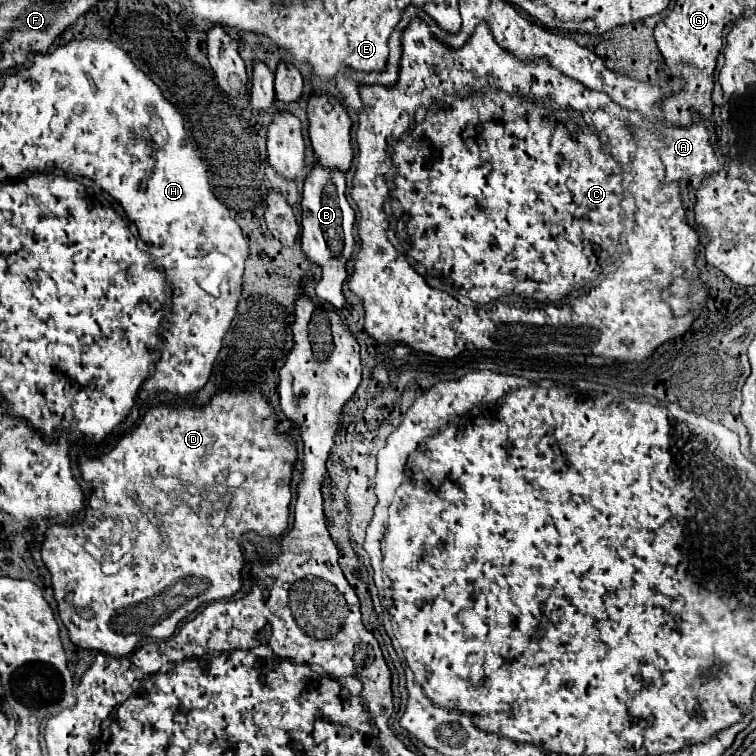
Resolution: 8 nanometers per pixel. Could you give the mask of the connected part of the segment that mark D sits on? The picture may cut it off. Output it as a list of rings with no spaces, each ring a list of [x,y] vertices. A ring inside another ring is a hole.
[[[257,389],[247,391],[247,393],[217,393],[205,407],[187,407],[187,409],[165,407],[165,405],[151,407],[145,413],[141,425],[133,433],[129,433],[125,439],[121,439],[113,447],[111,453],[107,453],[99,459],[81,457],[81,465],[79,465],[81,475],[91,489],[84,521],[77,521],[75,525],[49,527],[45,541],[43,541],[43,549],[41,549],[43,561],[45,561],[47,569],[51,571],[51,587],[55,591],[55,599],[59,605],[59,617],[65,623],[65,627],[69,629],[69,639],[77,647],[99,649],[111,657],[125,657],[143,639],[171,637],[175,633],[177,625],[183,619],[187,619],[201,603],[227,599],[233,593],[237,593],[241,587],[241,569],[243,569],[243,549],[239,547],[241,535],[245,535],[249,531],[257,531],[259,535],[279,537],[287,529],[289,503],[291,503],[289,485],[291,485],[291,471],[293,471],[295,459],[297,459],[297,447],[295,447],[293,439],[275,431],[275,413],[269,407],[267,399]],[[87,607],[93,611],[91,619],[83,619],[79,615],[79,609],[87,609]]]

